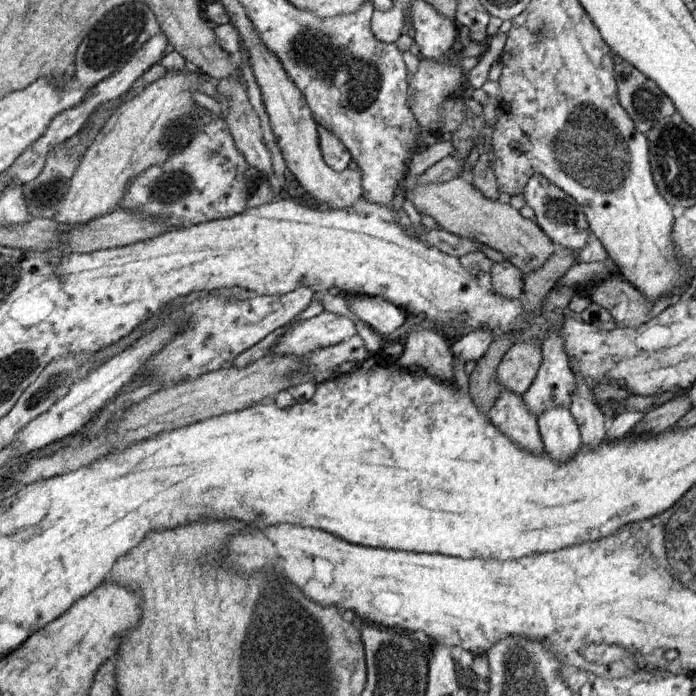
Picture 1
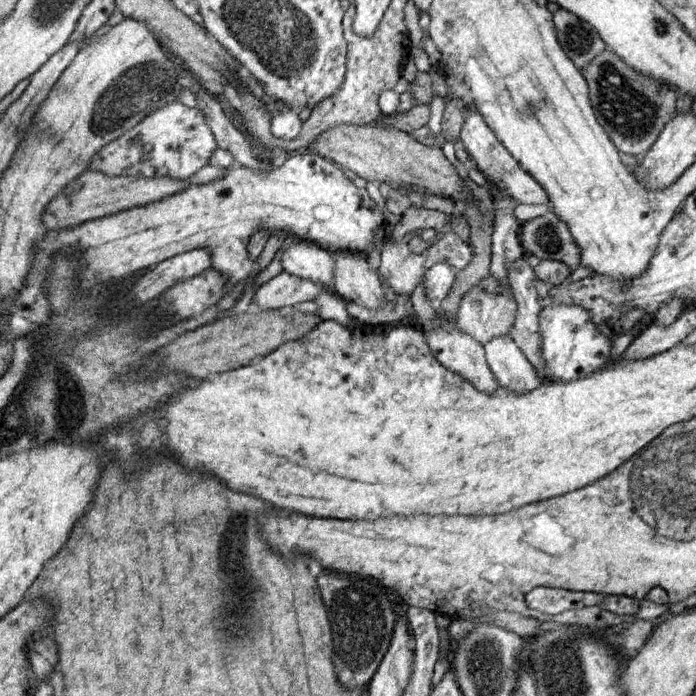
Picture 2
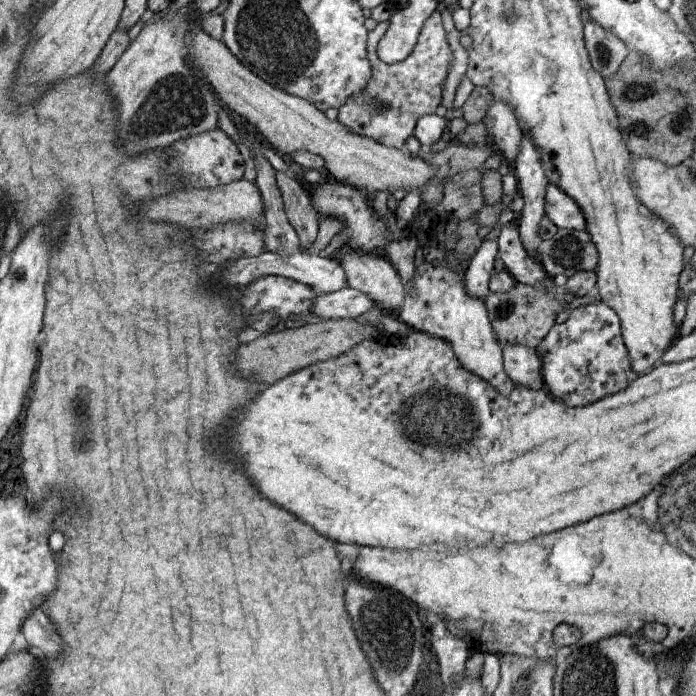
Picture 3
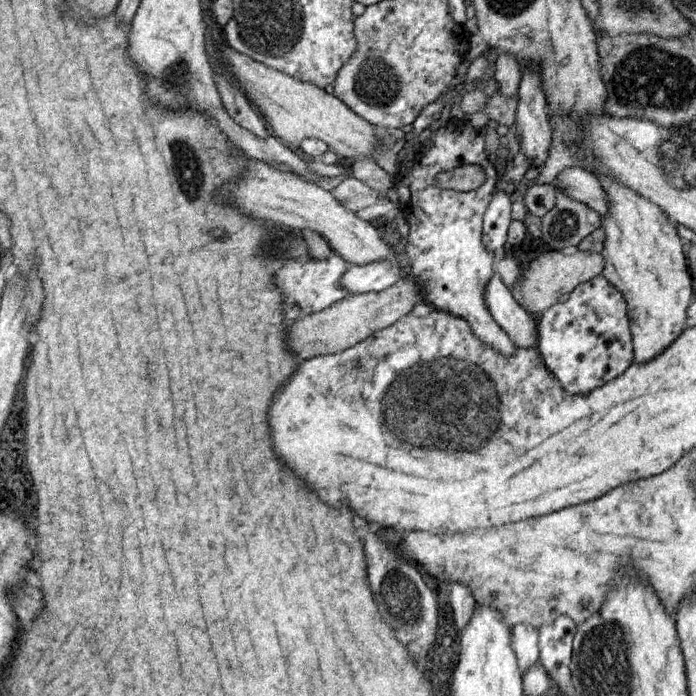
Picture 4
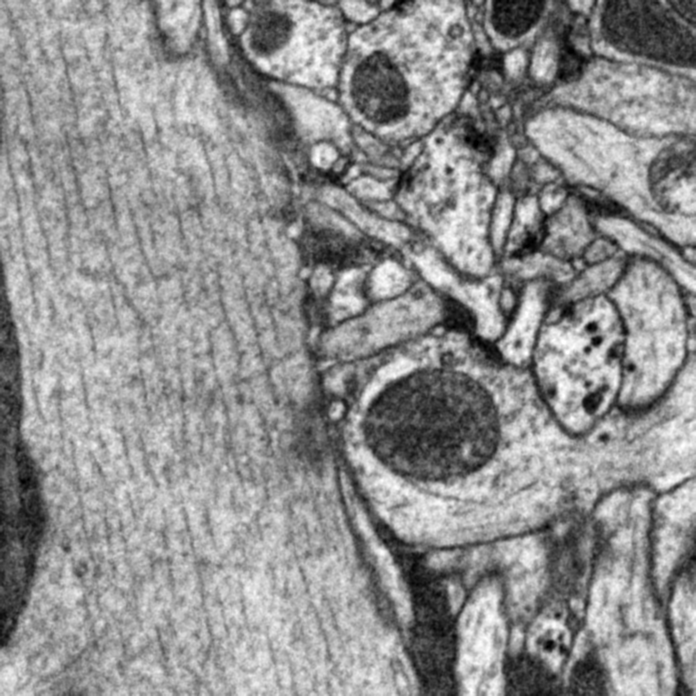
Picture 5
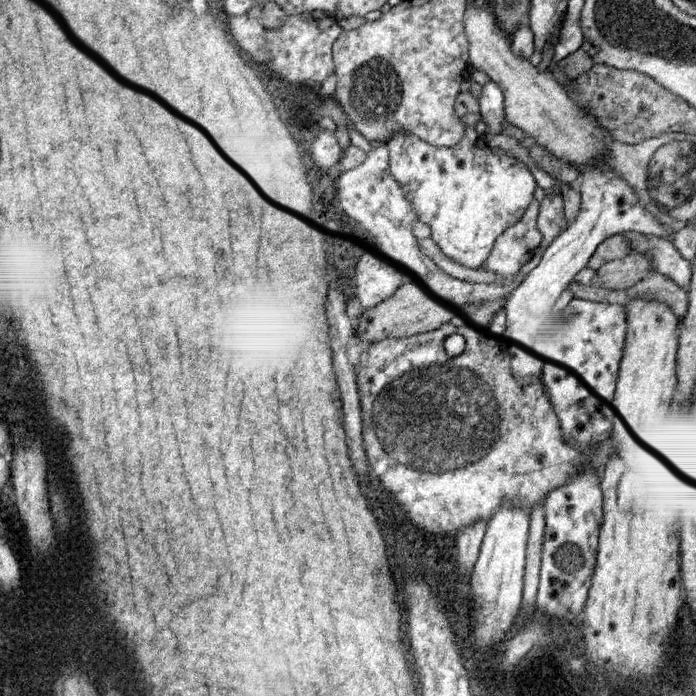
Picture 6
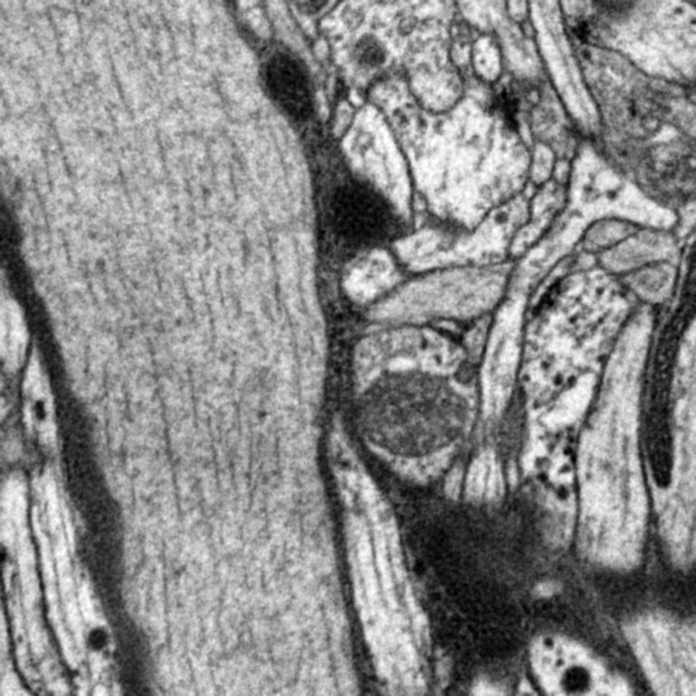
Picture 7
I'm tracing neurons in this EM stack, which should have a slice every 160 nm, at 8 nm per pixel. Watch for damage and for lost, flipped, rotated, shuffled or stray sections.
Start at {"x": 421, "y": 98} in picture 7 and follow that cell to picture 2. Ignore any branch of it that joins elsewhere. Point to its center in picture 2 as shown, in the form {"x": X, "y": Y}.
{"x": 376, "y": 64}

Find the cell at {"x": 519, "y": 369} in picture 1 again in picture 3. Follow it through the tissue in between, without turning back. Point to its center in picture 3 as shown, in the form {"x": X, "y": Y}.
{"x": 524, "y": 317}

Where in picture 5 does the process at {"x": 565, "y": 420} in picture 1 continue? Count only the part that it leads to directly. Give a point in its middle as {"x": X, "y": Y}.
{"x": 482, "y": 298}

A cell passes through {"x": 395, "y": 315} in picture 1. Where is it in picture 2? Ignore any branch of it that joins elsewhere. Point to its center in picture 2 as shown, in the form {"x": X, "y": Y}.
{"x": 314, "y": 264}

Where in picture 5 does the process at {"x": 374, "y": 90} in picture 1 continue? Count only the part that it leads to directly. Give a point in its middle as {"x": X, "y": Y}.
{"x": 296, "y": 41}

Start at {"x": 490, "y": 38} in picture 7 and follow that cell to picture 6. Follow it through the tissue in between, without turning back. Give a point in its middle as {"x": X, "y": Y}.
{"x": 492, "y": 103}

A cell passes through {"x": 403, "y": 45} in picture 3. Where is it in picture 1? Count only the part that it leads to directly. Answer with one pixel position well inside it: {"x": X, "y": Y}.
{"x": 434, "y": 36}

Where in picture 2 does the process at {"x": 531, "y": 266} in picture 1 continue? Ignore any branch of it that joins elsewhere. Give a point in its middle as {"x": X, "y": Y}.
{"x": 369, "y": 151}

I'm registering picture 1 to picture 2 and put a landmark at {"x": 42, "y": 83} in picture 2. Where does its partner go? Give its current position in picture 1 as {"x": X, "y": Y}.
{"x": 100, "y": 112}

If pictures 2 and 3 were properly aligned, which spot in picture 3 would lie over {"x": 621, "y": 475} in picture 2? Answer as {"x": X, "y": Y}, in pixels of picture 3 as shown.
{"x": 639, "y": 503}

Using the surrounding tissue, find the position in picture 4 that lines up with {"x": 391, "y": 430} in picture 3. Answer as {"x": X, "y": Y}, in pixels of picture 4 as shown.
{"x": 398, "y": 414}

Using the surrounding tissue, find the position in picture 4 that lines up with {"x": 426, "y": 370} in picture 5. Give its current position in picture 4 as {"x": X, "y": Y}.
{"x": 431, "y": 353}

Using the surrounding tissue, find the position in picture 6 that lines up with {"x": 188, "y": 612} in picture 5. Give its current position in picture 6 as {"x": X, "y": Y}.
{"x": 190, "y": 610}

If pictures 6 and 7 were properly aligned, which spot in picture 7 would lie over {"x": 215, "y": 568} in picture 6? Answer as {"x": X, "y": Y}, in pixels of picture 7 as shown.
{"x": 183, "y": 542}

